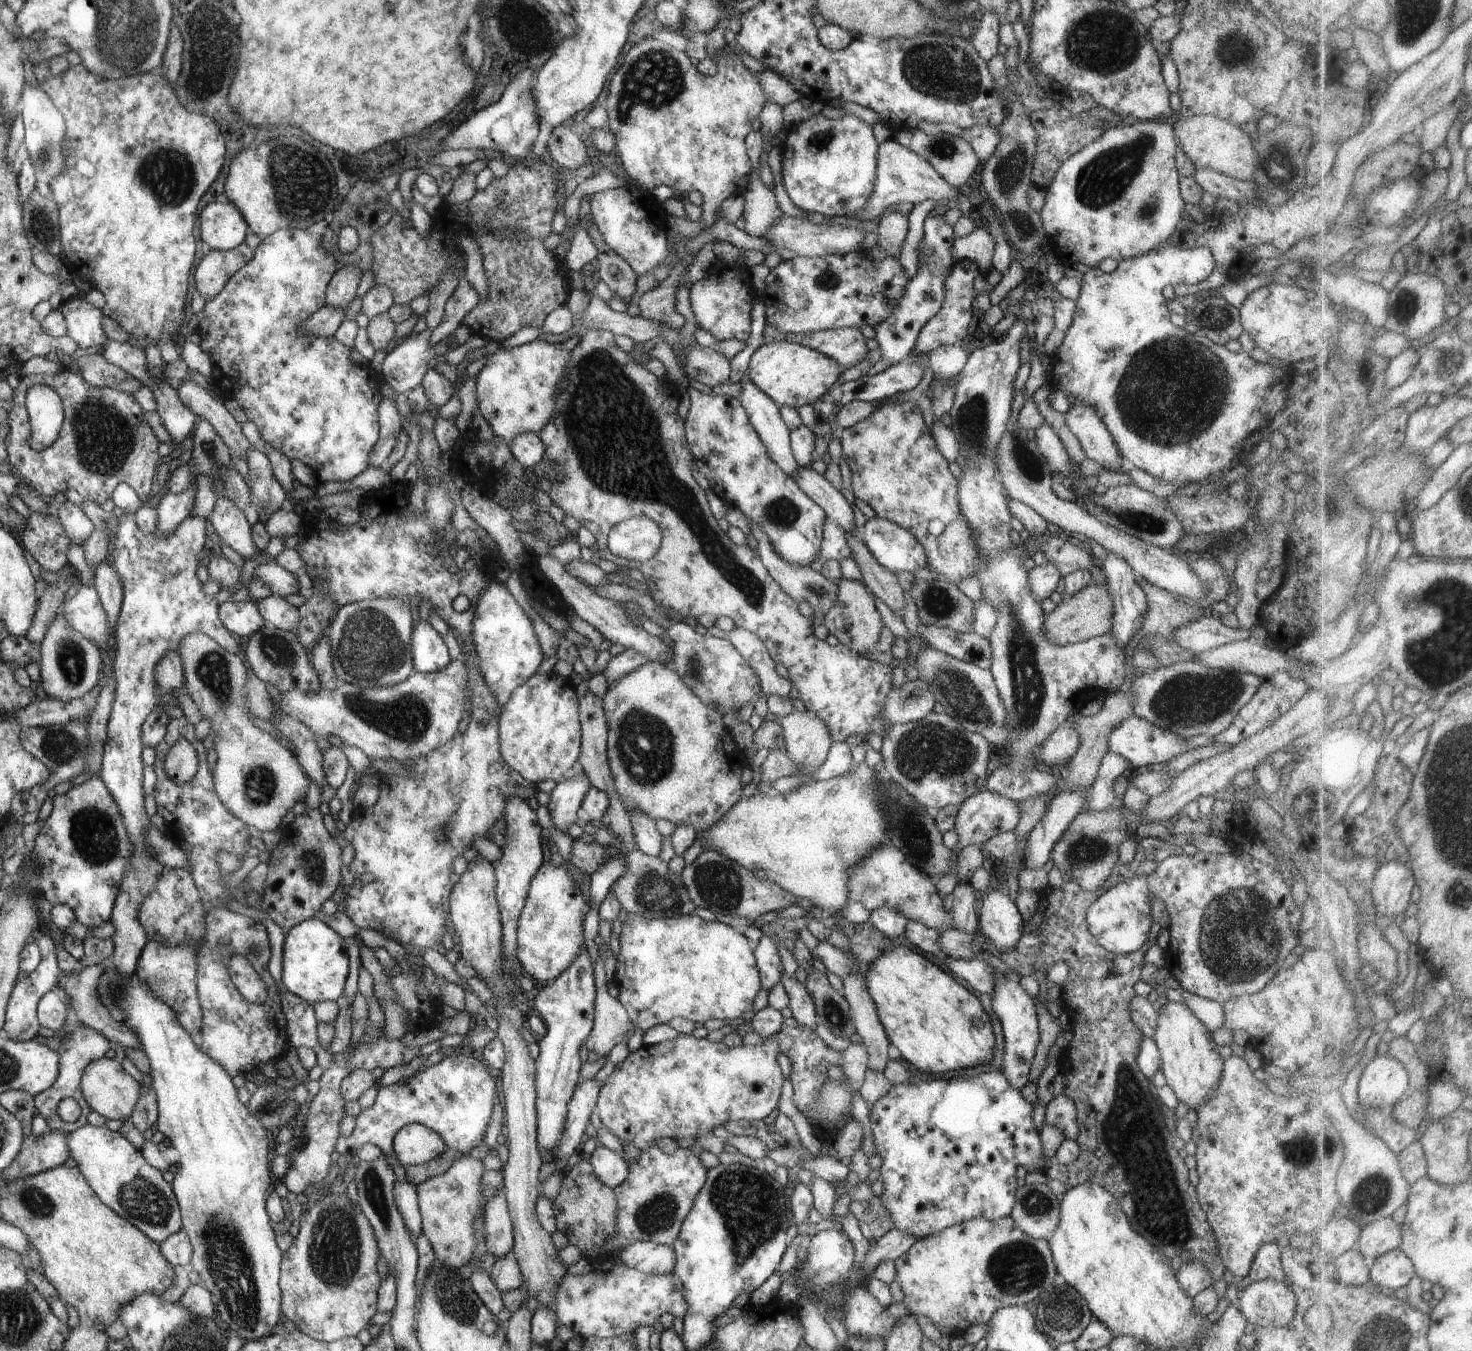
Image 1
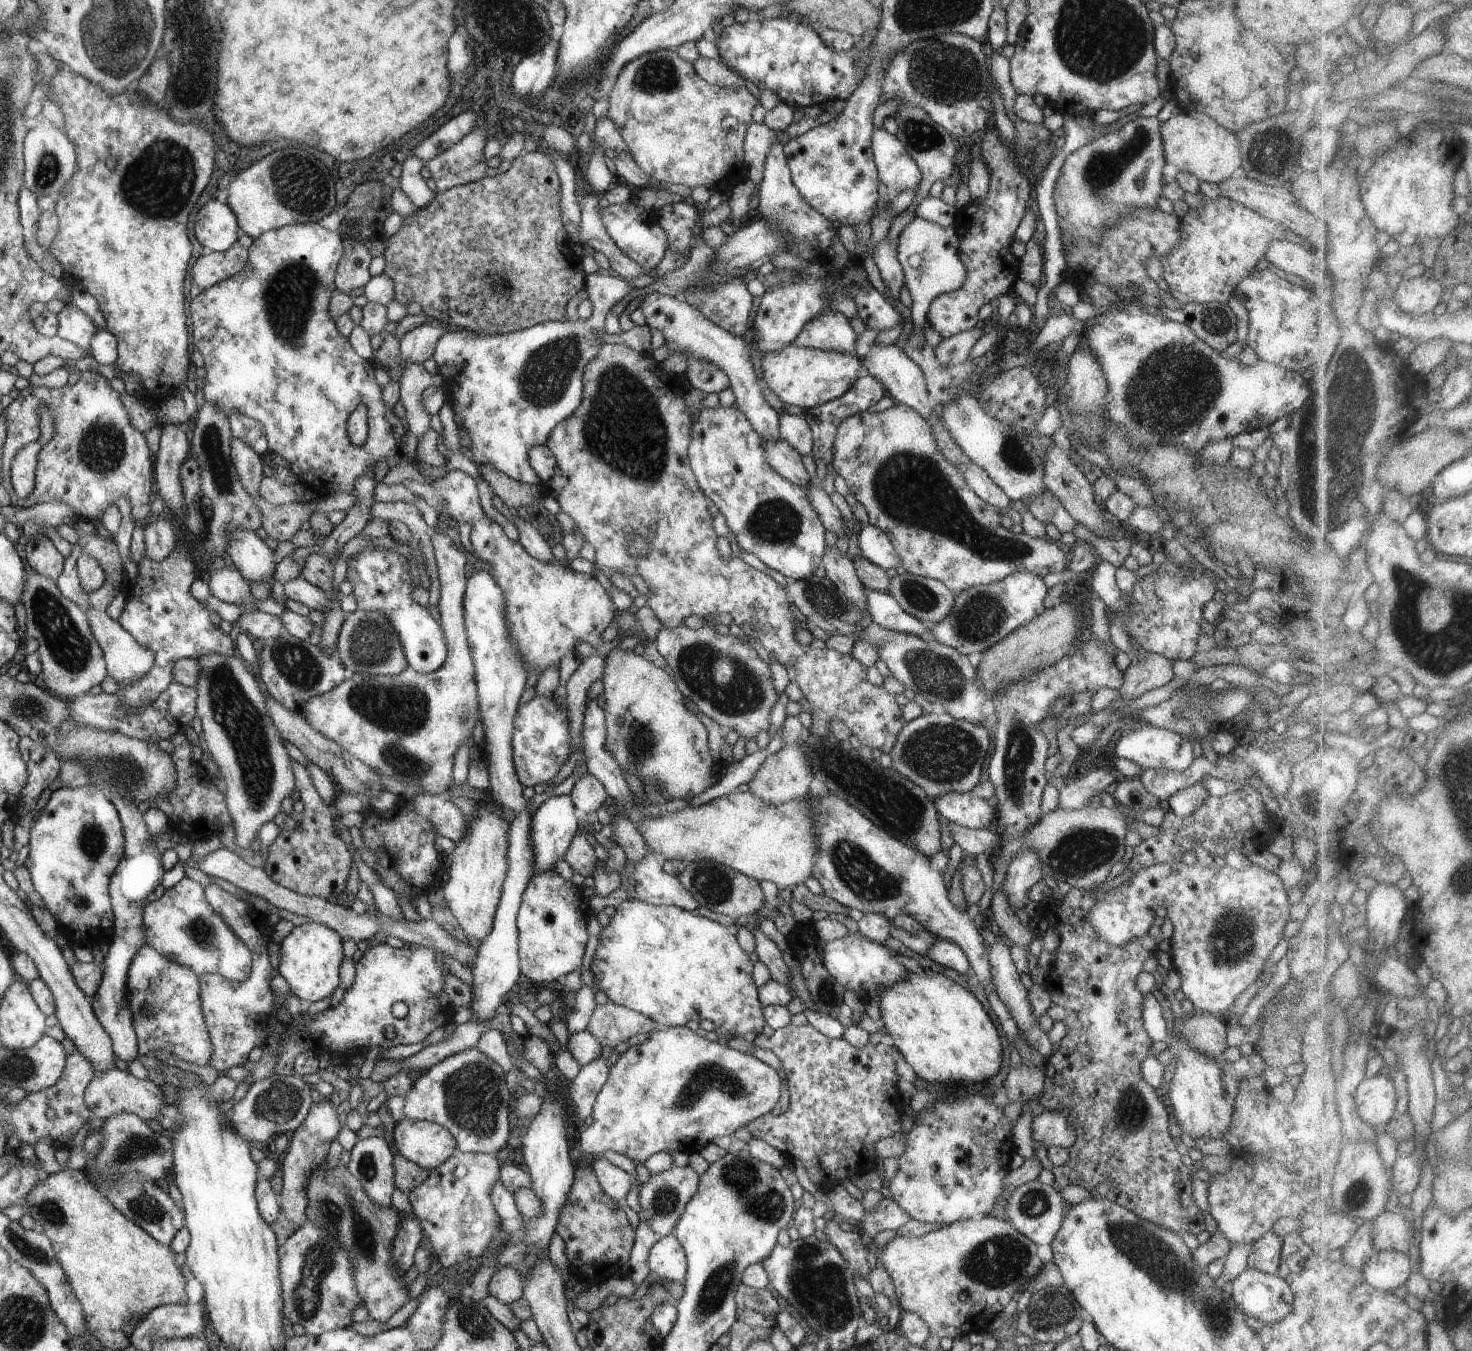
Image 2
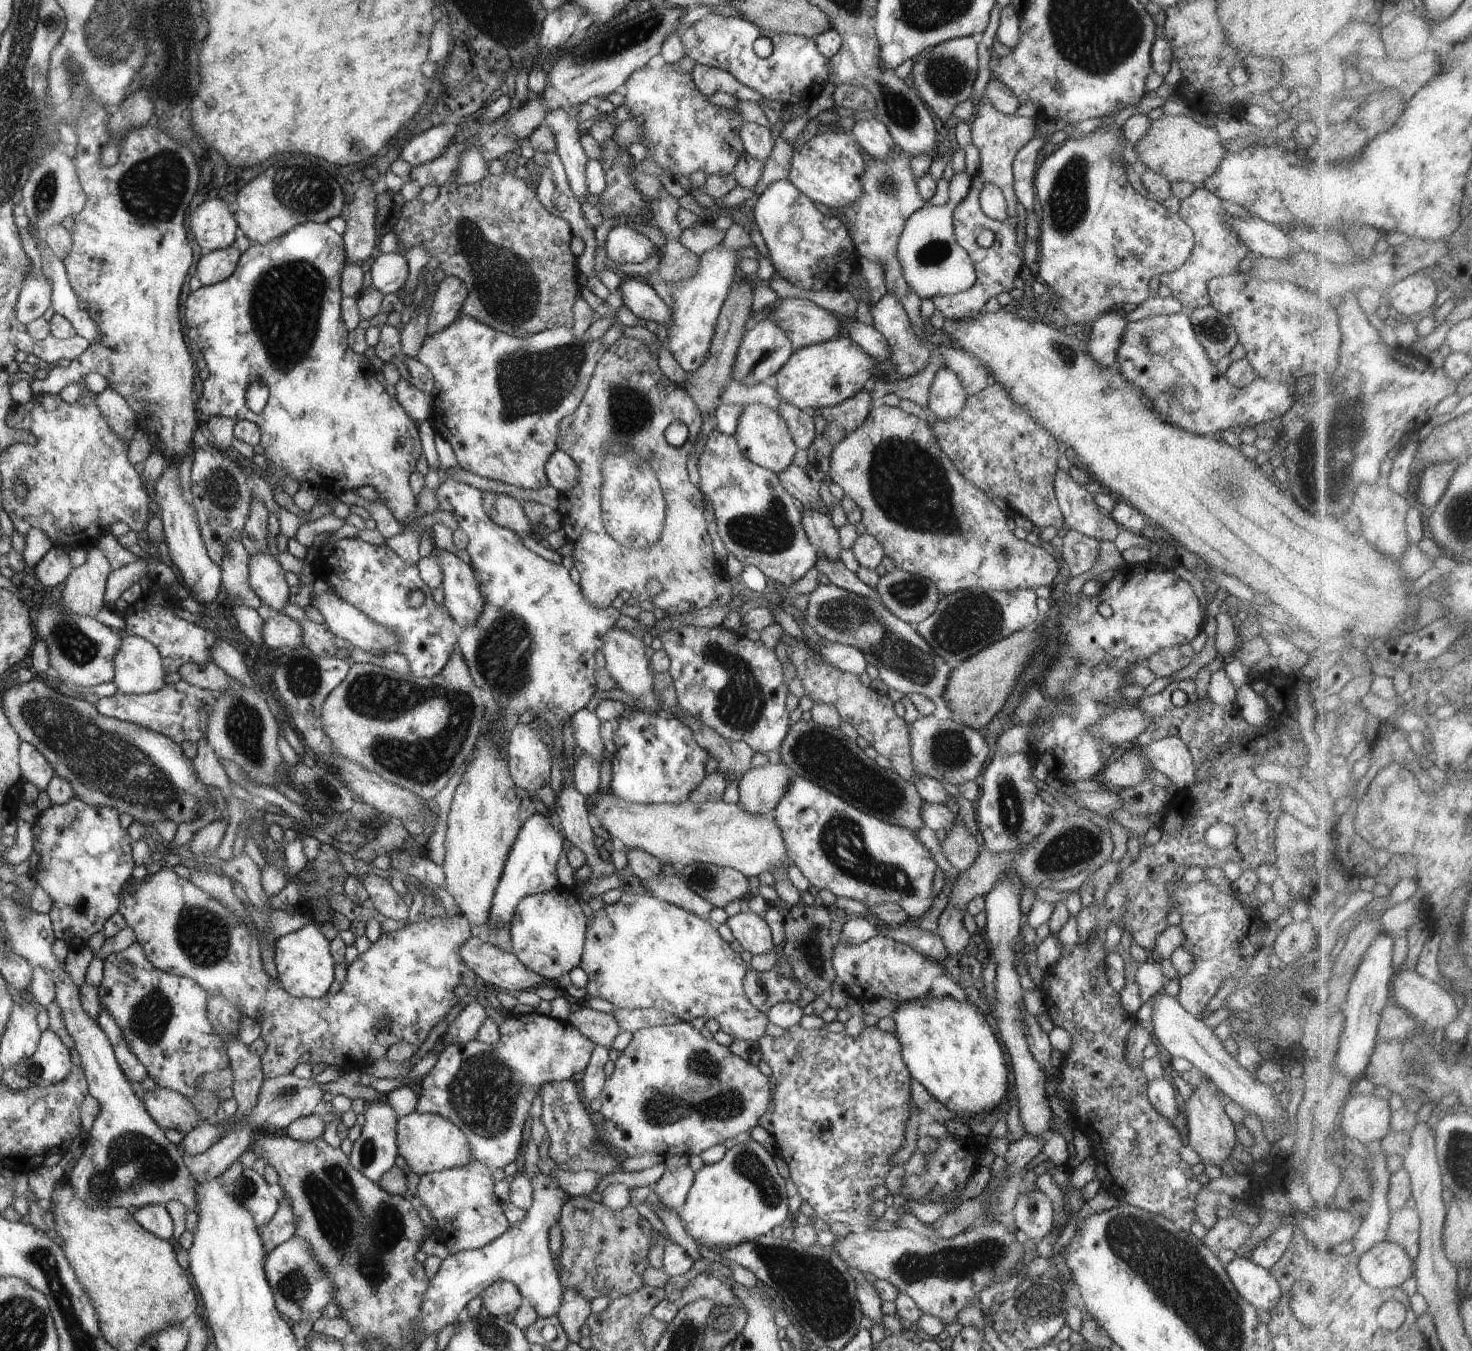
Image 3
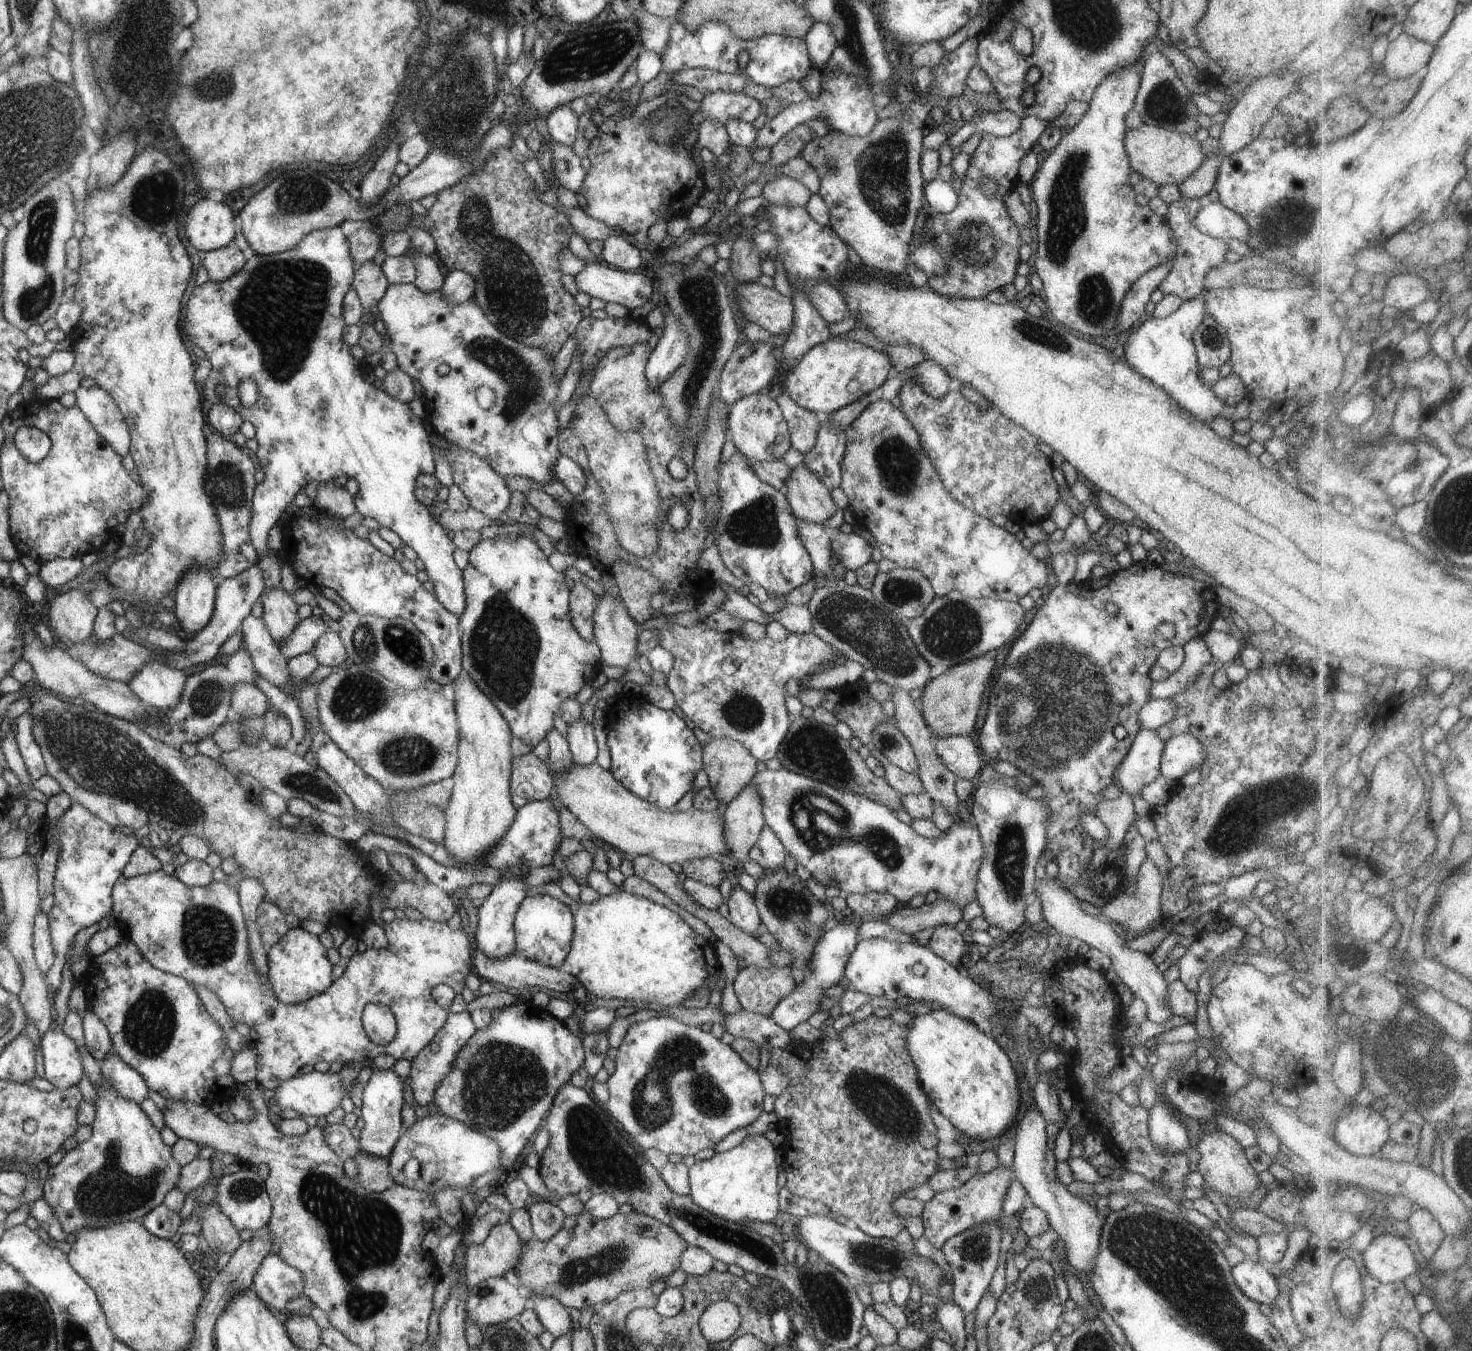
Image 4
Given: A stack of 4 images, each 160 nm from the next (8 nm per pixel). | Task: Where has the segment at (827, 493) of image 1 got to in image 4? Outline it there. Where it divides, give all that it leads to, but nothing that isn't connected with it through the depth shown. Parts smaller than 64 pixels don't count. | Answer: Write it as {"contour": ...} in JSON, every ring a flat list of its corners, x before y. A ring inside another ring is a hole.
{"contour":[[770,390,760,391,740,398,727,418,727,430,732,433,732,442,738,450,738,455,752,462,772,462,781,460,790,448,789,429,774,400,774,393]]}

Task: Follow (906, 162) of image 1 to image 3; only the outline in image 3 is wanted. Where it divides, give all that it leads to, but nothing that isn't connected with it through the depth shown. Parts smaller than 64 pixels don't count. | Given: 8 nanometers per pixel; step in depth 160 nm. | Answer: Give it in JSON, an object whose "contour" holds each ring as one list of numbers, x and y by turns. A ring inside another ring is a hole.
{"contour":[[877,119,858,120,850,132,872,158,886,160,896,146,888,128]]}

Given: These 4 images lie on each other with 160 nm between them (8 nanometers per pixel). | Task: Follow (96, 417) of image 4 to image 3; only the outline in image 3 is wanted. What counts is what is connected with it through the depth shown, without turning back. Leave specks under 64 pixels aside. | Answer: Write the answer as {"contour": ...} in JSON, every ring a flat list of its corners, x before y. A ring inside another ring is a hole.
{"contour":[[109,387,96,396,96,406,106,418,108,426,122,440,131,440,136,432,136,414,128,406,128,402]]}

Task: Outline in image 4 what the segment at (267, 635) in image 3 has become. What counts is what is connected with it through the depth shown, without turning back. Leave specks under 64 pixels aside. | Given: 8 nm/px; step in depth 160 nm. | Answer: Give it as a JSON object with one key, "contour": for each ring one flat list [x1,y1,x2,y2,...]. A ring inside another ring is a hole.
{"contour":[[313,615,306,620,300,620,296,628,280,642,282,656,288,660,300,654,312,652,316,640,327,630,327,622]]}

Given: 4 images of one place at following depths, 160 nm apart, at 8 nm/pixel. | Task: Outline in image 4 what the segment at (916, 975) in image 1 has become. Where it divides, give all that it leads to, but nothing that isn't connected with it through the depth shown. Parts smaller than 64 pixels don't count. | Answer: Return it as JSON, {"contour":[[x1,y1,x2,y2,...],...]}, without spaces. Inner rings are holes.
{"contour":[[943,1008,918,1012,906,1028,906,1048,916,1066,920,1087,942,1116,948,1118,960,1132,975,1140,988,1141,996,1136,1006,1136,1008,1128,1016,1120,1020,1090,1013,1063,996,1040,981,1032,975,1024]]}

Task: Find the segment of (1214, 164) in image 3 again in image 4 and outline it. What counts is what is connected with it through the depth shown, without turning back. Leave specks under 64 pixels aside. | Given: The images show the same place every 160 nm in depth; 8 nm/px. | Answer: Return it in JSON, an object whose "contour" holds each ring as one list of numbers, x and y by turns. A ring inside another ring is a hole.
{"contour":[[1143,123,1142,126,1128,128,1124,136,1124,148,1130,158,1132,171,1152,180,1160,187,1164,185,1180,185,1192,172,1196,172,1208,156,1202,152,1202,142,1195,136,1186,136,1180,132,1170,132,1158,126]]}

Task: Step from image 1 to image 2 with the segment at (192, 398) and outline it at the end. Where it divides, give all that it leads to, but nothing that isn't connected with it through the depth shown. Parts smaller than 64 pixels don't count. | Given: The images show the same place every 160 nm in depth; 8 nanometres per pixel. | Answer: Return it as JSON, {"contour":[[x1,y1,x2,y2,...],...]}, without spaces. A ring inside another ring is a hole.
{"contour":[[232,436,230,442,231,460,238,472,238,479,242,488,250,494,252,501,258,500,260,496,260,482,265,478,263,474,262,457,254,452,248,444,241,442]]}

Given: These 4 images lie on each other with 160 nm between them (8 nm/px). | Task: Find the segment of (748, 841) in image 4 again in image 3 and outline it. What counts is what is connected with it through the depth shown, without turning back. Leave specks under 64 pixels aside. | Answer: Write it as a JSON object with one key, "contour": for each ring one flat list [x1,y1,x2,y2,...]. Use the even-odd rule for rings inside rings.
{"contour":[[781,761,777,764,767,762,760,768,748,770,737,784,740,792,737,804,750,814,771,814,786,794,792,775]]}

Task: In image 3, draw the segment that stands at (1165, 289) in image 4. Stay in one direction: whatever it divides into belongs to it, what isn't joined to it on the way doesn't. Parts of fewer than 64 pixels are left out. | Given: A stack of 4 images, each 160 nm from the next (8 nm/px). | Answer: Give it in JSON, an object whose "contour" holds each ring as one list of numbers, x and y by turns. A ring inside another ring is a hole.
{"contour":[[1204,187,1196,189,1180,201,1178,216,1193,230,1195,245,1188,260,1178,270,1159,276,1161,284,1168,286,1171,296,1191,313,1194,309,1210,305,1207,284,1216,277,1240,272,1238,264,1250,252,1239,236,1225,223,1231,216,1220,204,1220,198]]}

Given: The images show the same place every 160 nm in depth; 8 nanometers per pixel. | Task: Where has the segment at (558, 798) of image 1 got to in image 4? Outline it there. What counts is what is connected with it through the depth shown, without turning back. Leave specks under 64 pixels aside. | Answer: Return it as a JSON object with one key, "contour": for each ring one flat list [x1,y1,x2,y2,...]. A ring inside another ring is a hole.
{"contour":[[520,864,518,868,500,870,502,872,500,882,496,886,492,886,490,896,478,905,478,928,476,928,476,934,474,934,474,941,478,946,478,950,486,958,502,960,506,956,516,954,516,938,513,924,520,904,527,897,528,884,524,884,524,878,526,878,528,870,532,870,532,868,526,866,526,864]]}

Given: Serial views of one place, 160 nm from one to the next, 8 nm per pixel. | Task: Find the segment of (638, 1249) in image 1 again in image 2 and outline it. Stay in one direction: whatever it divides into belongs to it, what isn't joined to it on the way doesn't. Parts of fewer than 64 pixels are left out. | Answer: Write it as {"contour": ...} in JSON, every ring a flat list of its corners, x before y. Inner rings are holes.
{"contour":[[670,1234,658,1238,647,1258,650,1275,656,1279,679,1282,686,1280,687,1262,680,1242]]}

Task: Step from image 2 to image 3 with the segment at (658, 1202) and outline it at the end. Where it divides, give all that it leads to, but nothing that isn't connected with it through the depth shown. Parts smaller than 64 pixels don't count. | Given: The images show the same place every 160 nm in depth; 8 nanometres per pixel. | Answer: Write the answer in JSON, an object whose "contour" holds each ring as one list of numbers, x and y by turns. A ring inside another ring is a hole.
{"contour":[[689,1165,667,1168,662,1178,652,1186,653,1195,660,1205,679,1213,685,1204,688,1192,694,1184,695,1172]]}

